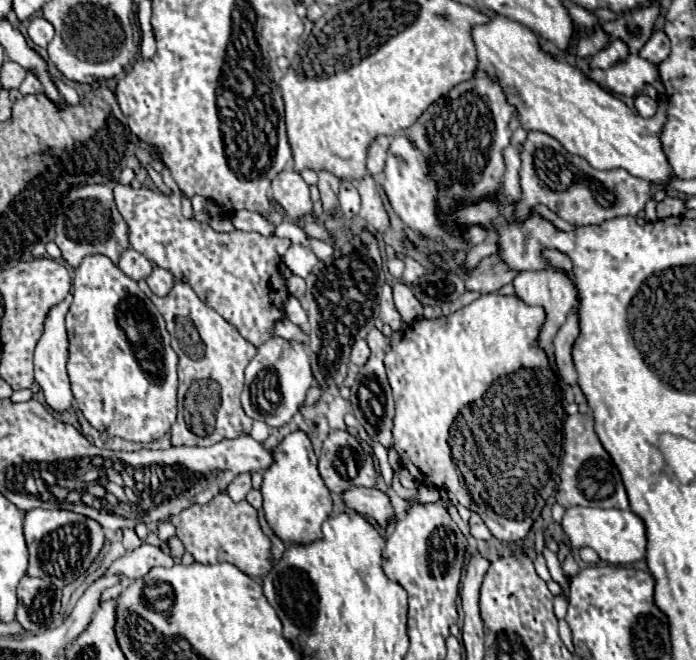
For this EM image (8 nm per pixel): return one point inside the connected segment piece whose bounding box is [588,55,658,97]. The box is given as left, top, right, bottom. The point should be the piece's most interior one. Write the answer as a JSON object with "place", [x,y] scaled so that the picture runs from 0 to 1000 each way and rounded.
{"place":[902,117]}

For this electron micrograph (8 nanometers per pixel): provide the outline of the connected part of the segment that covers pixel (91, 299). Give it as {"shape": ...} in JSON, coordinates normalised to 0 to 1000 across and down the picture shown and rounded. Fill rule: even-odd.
{"shape":[[[129,386],[109,408],[106,420],[106,456],[95,477],[98,502],[98,550],[95,562],[103,580],[106,614],[121,635],[158,662],[172,662],[195,671],[218,671],[244,656],[253,638],[253,592],[256,592],[256,538],[244,523],[233,477],[221,459],[198,438],[195,426],[184,423],[155,389]]]}

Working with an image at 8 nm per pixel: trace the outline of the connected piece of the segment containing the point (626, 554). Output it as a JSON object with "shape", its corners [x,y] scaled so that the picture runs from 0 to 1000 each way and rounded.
{"shape":[[[816,768],[805,789],[805,798],[822,829],[851,829],[865,850],[879,856],[899,856],[920,850],[928,838],[928,802],[922,786],[908,774],[862,771],[862,768]]]}

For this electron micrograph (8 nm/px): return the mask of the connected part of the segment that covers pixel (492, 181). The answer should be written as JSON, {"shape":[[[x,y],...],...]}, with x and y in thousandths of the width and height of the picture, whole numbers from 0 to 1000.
{"shape":[[[687,114],[649,132],[641,147],[624,153],[603,180],[583,195],[583,208],[592,211],[615,241],[621,271],[626,271],[632,283],[632,311],[638,320],[649,317],[658,305],[681,308],[695,295],[710,295],[721,283],[721,229],[733,220],[733,208],[744,189],[741,165],[730,159],[721,132],[698,114]]]}

